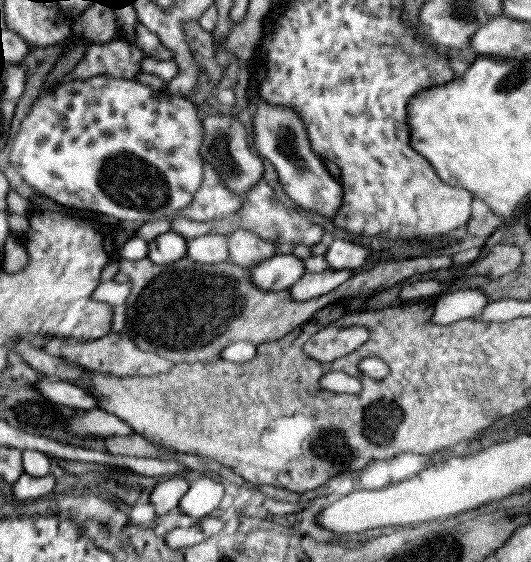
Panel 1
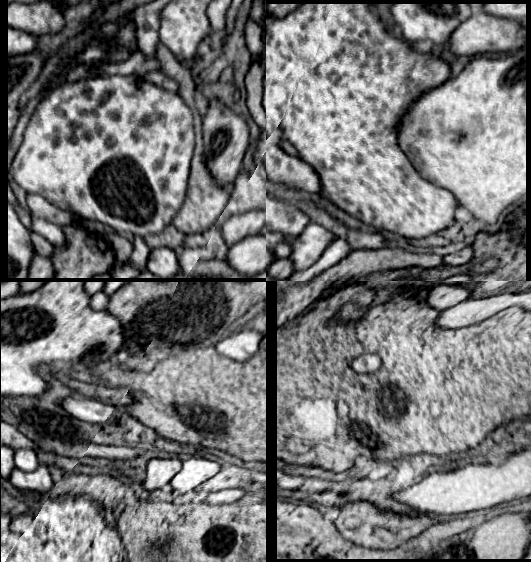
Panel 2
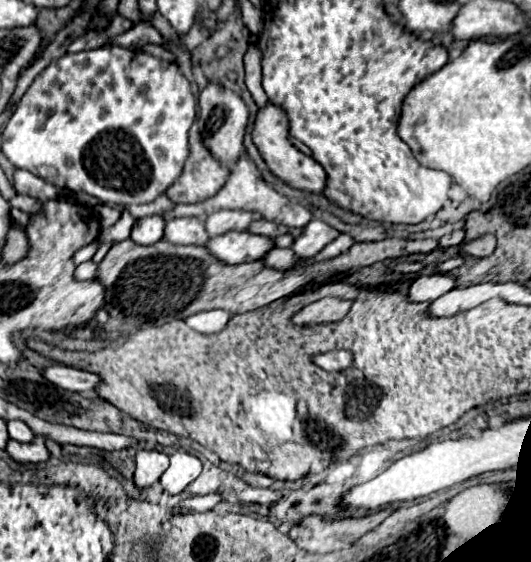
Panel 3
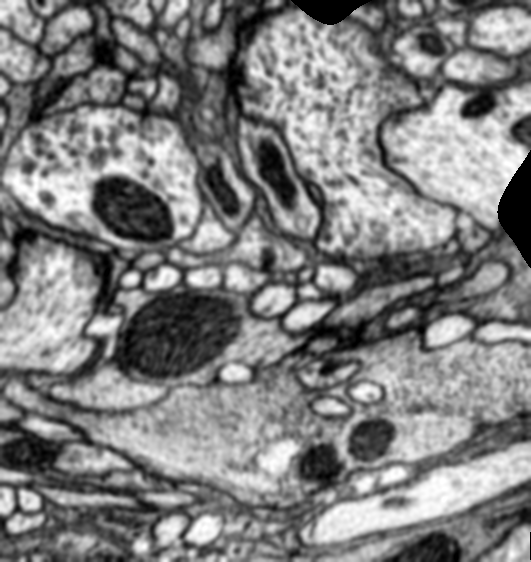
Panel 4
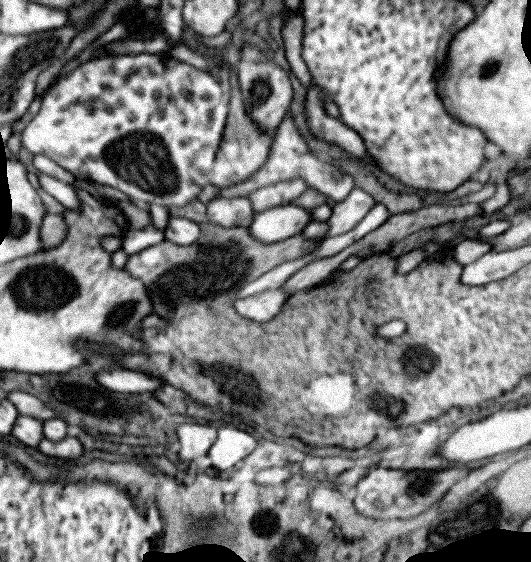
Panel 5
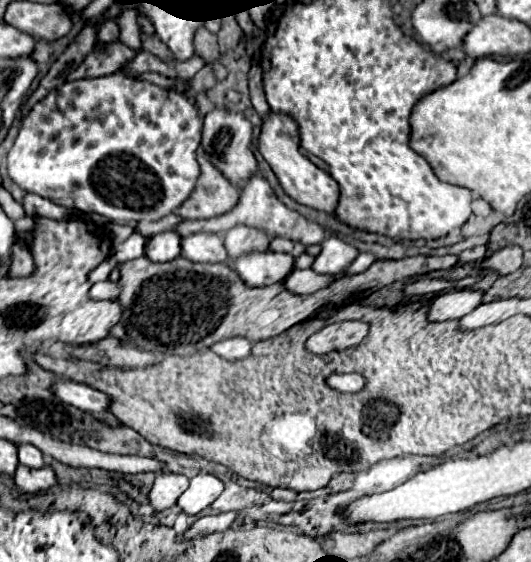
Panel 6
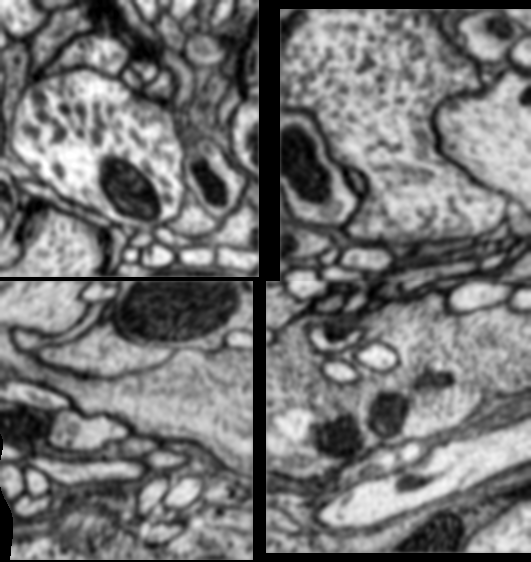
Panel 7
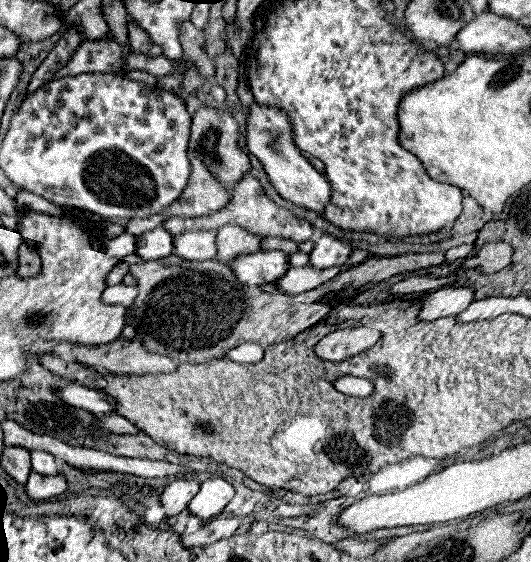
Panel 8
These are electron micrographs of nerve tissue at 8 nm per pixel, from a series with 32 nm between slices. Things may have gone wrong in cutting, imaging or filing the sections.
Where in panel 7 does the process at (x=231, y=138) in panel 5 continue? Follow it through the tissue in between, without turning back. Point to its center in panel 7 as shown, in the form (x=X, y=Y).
(x=194, y=223)

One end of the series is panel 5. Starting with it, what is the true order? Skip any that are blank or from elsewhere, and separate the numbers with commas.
5, 2, 3, 6, 8, 1, 4, 7

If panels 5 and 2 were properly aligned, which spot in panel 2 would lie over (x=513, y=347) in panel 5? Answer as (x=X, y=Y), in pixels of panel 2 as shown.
(x=475, y=401)

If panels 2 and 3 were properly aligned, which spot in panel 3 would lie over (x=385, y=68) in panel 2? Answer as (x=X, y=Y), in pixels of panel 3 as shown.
(x=388, y=62)

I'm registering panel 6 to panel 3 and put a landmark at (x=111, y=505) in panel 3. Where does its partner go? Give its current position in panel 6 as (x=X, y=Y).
(x=120, y=527)

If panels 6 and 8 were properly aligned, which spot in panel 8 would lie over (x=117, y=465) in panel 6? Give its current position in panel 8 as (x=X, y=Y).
(x=128, y=468)

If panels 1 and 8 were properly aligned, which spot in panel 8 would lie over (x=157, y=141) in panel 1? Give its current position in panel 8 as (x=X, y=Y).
(x=146, y=138)

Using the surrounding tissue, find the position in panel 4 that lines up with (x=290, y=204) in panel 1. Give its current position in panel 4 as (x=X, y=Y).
(x=277, y=230)

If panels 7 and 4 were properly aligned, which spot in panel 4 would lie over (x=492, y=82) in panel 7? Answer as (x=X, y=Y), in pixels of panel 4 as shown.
(x=430, y=97)

